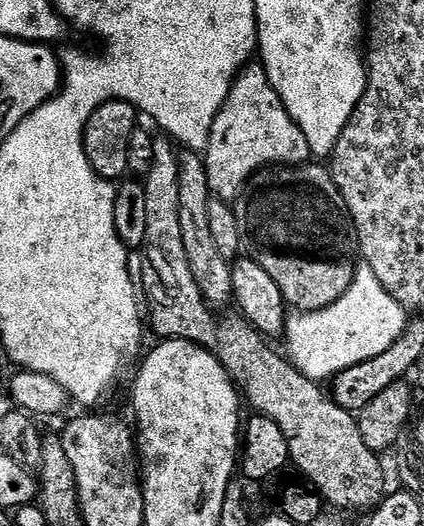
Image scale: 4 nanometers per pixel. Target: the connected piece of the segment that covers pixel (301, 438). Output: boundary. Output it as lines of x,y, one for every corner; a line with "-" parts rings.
158,138
154,142
154,157
152,158
152,170
148,170
148,174
144,178
146,189
144,190
144,199
146,199
146,205
148,209
148,234
146,235
146,242
144,245
144,253
146,252
146,269
142,272
142,280
140,276
140,284
144,289
144,300
150,303
150,316
148,312
148,324
154,327
154,332
158,335
158,338
162,340
193,340
200,342
202,347
207,348
209,352
213,352
217,356
221,364
226,367
227,372
235,381
241,382
246,380
246,392
244,388
244,396
250,399
250,404
254,407
255,413
272,418
272,422
276,422
276,426
280,426
280,430
284,430
284,438
288,438
288,450
290,451
290,464
293,467
298,467
297,471
301,475
305,476
307,480
311,480
317,487
318,492
322,496
323,501
327,505
335,504
338,508
366,508
370,510
375,507
383,499
384,491
382,492
382,464
380,461
379,453
368,450
368,446
364,442
363,436
360,434
360,426
358,425
358,418
355,413
344,410
334,401
325,387
321,388
314,380
309,380
311,377
307,373
302,372
291,364
289,359
281,351
273,352
269,348
267,337
261,336
254,327
248,323
246,317
239,314
237,311
230,310
225,314
227,316
214,316
218,315
215,309
211,305
207,304
206,299
202,297
200,292
200,286
196,284
196,278
192,276
192,270
188,266
188,258
184,254
184,238
180,238
180,166
178,165
179,153
174,152
175,145
171,143
169,139

